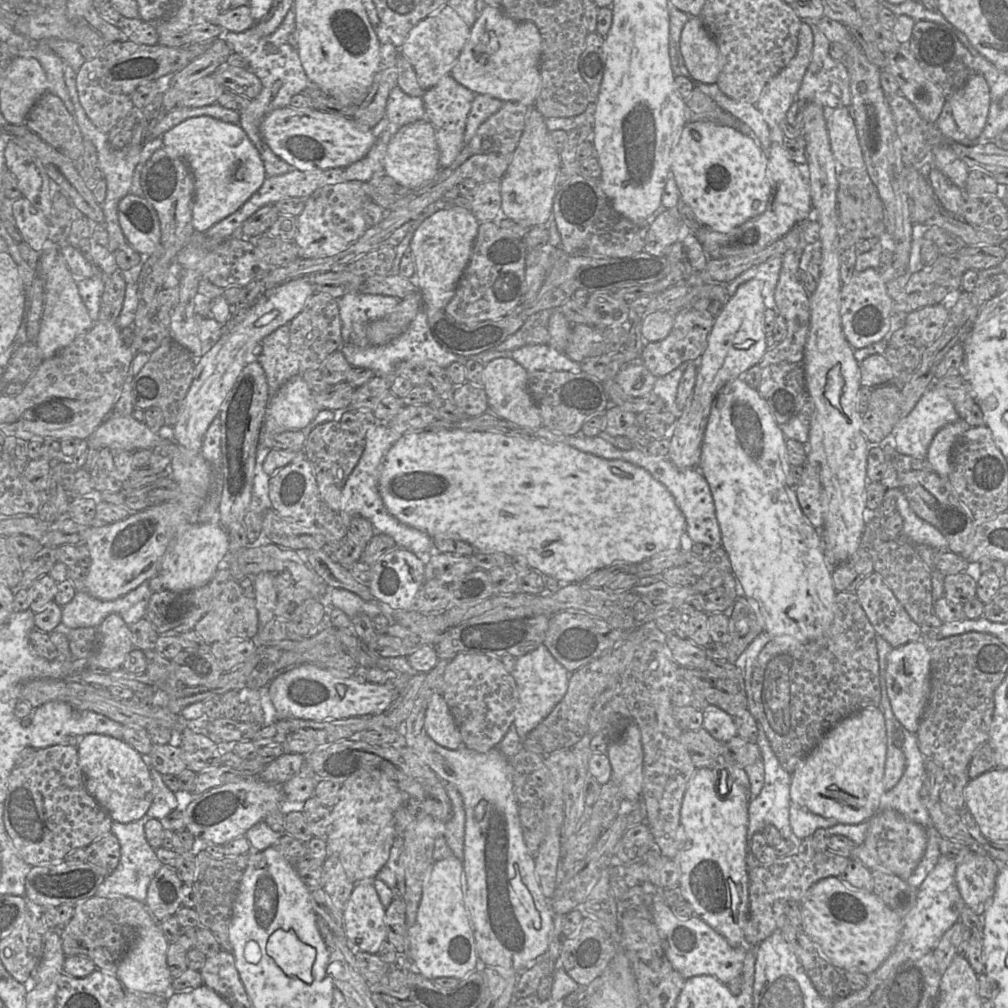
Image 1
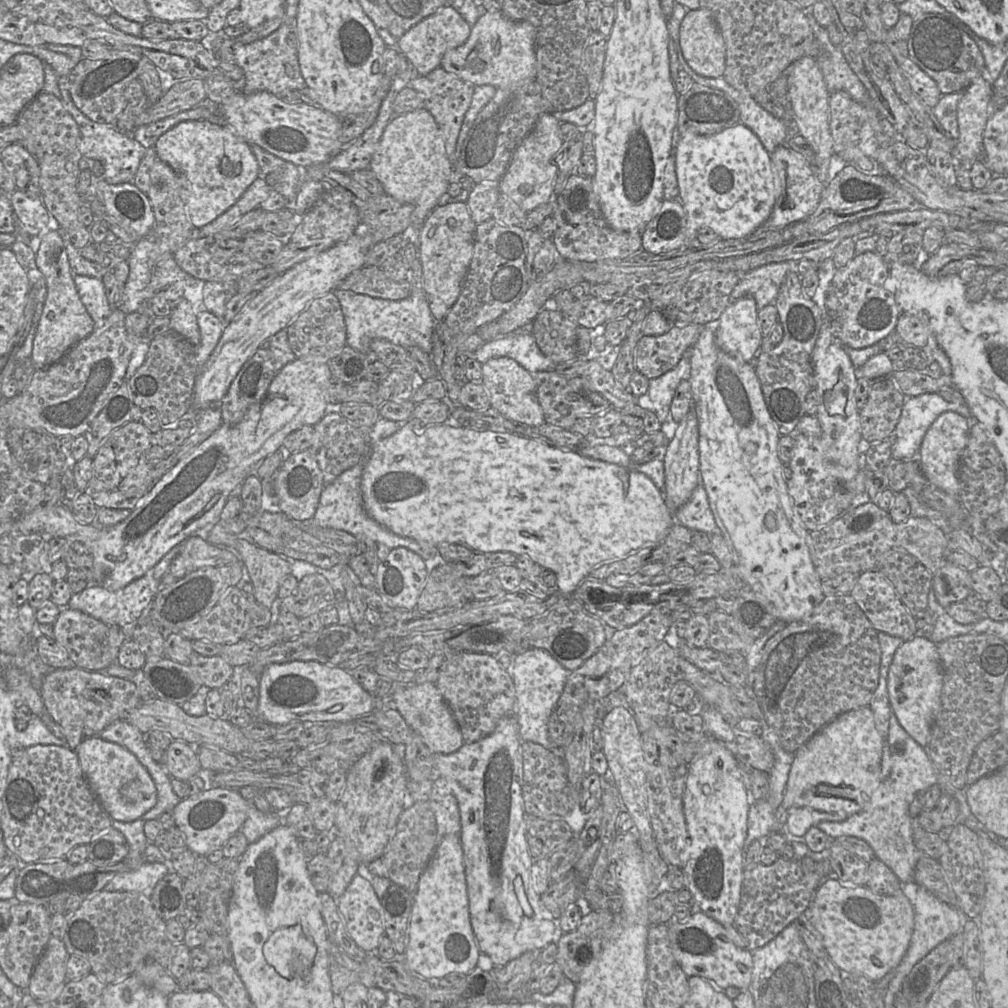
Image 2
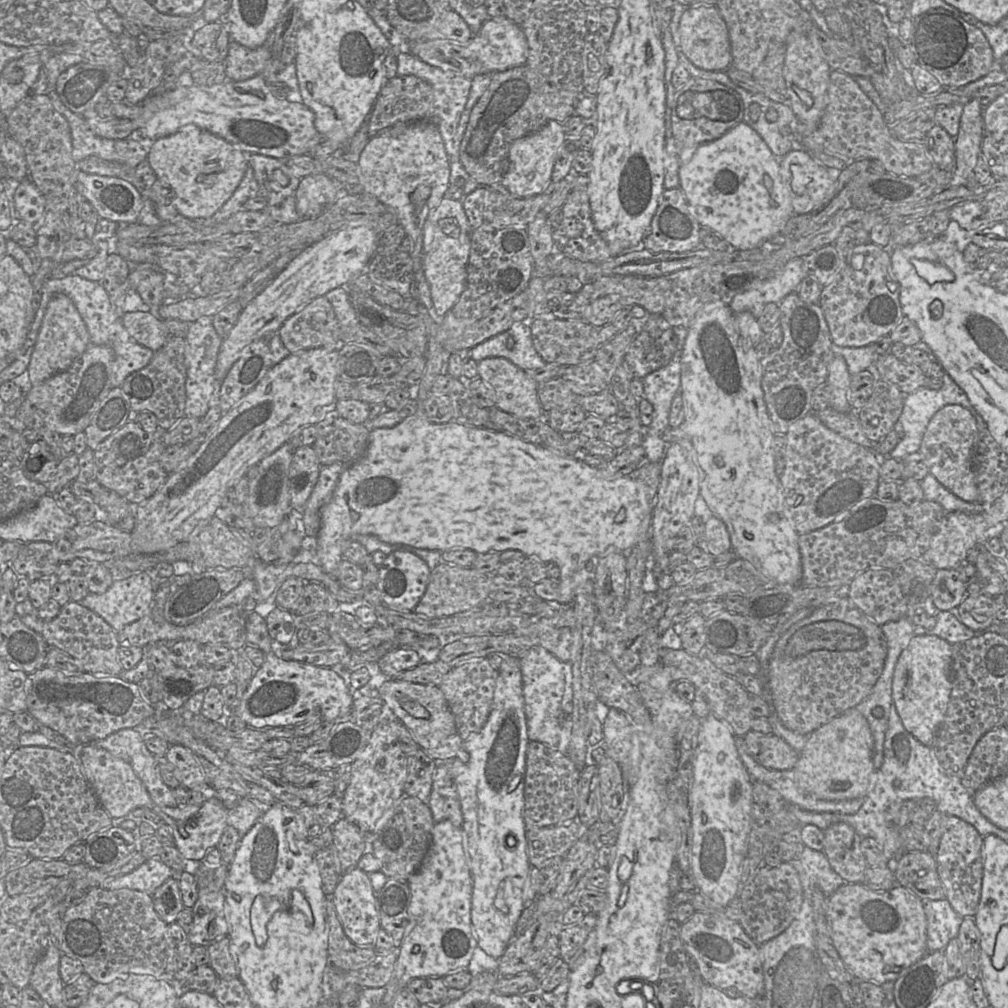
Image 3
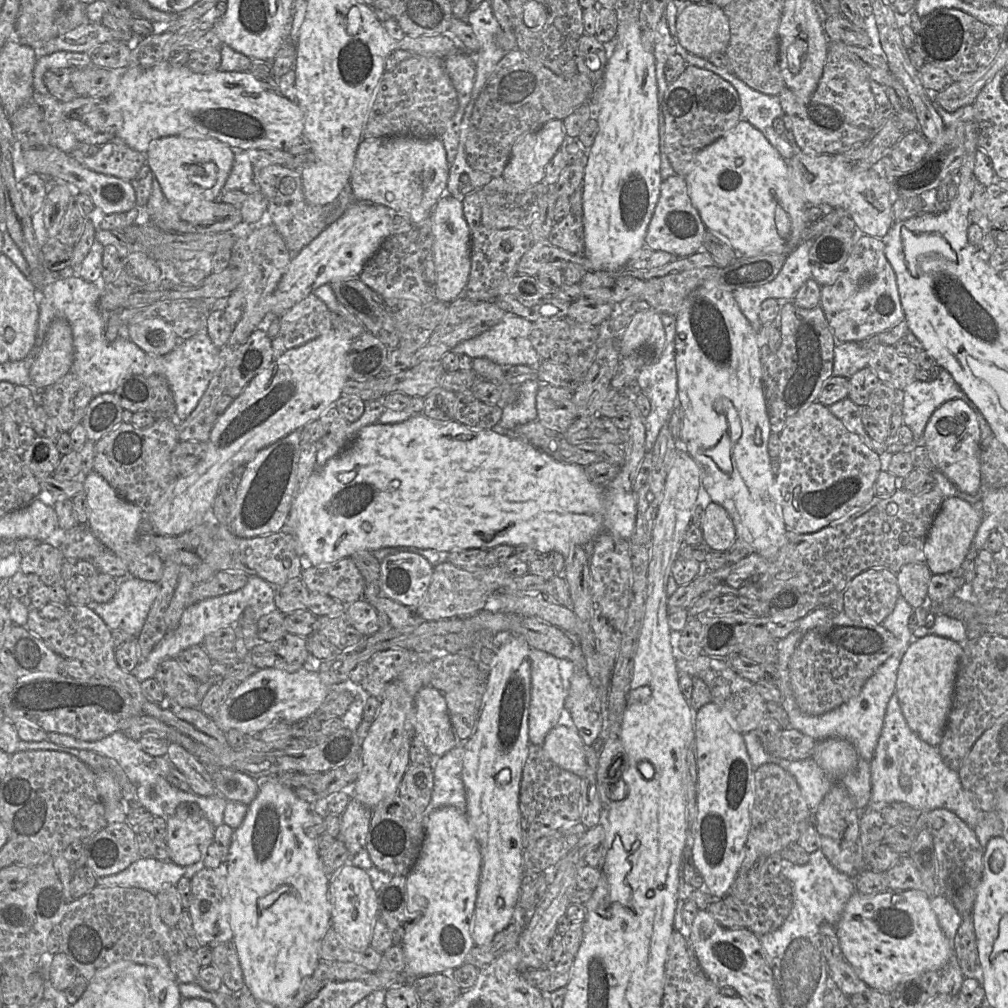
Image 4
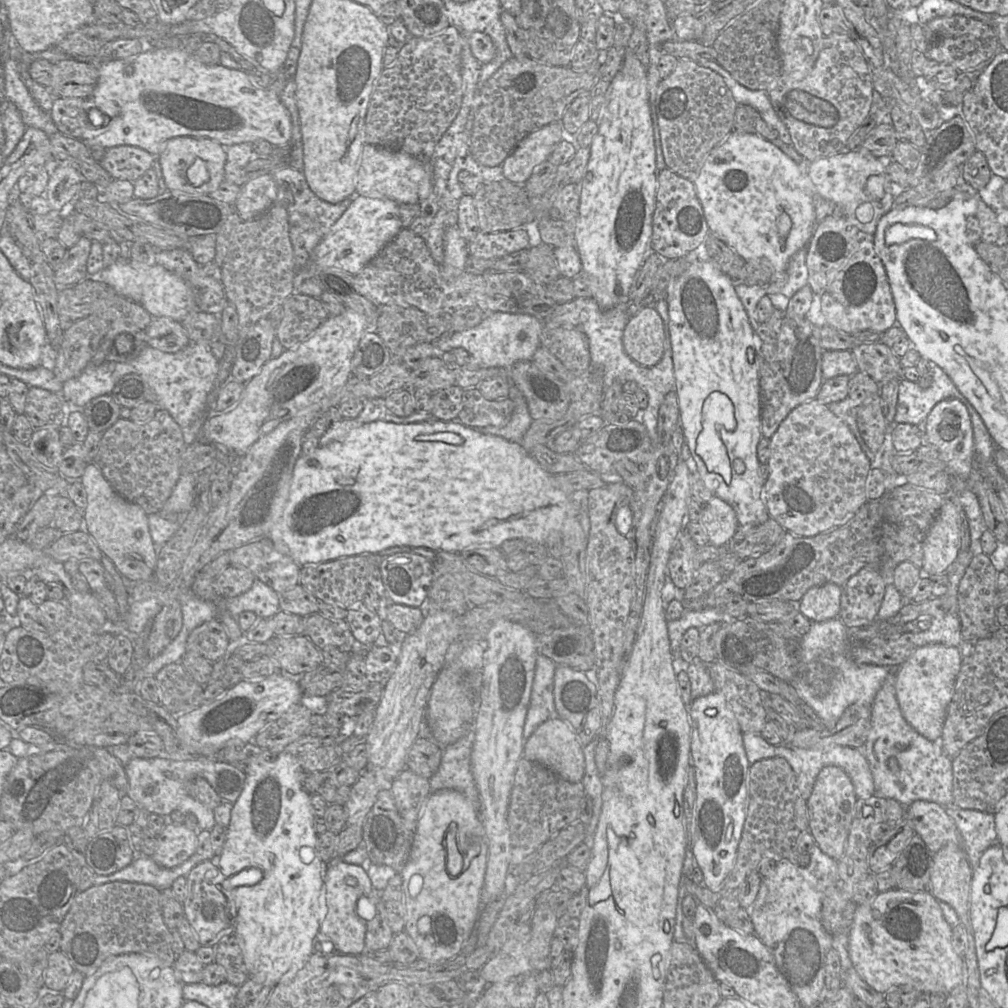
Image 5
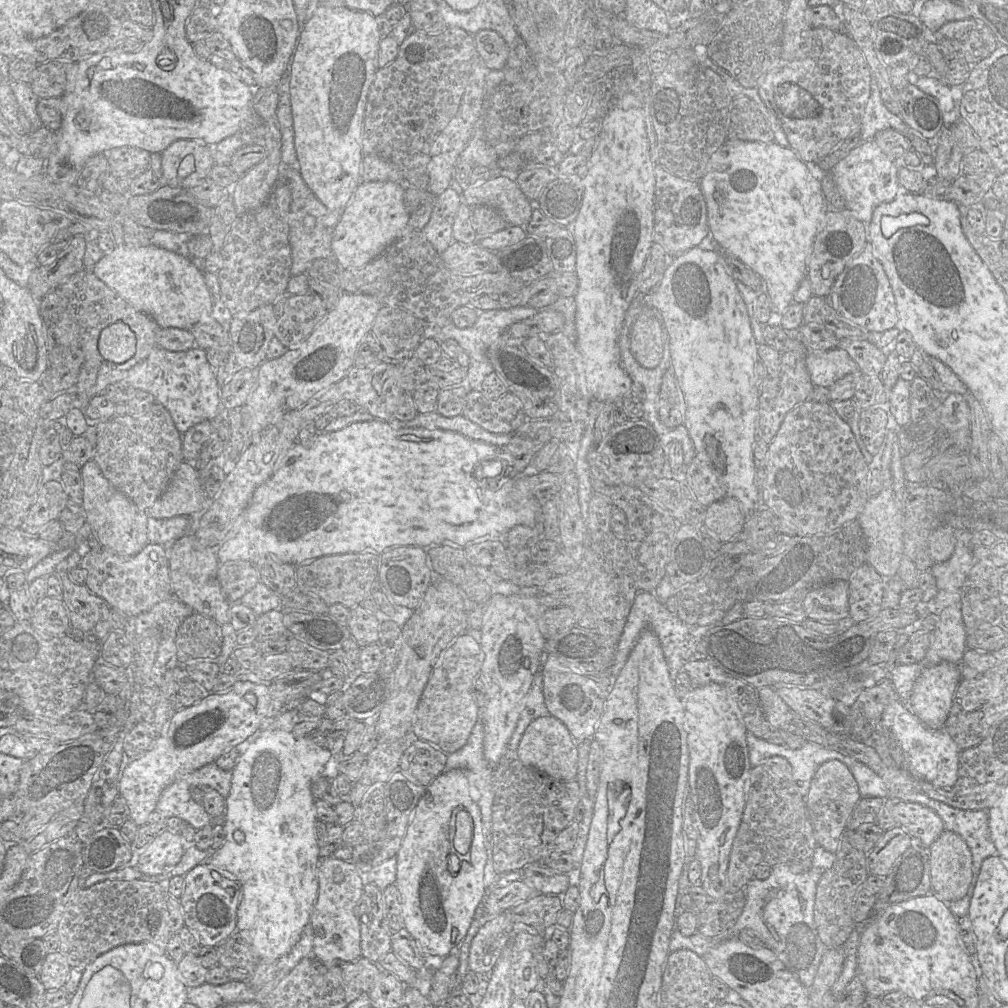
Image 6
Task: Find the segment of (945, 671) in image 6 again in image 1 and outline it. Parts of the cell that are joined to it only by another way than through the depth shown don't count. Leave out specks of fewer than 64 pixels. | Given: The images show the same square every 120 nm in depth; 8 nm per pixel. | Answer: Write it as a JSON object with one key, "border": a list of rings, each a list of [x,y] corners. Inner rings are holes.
{"border":[[[921,640],[892,648],[887,655],[885,682],[892,711],[902,726],[916,733],[930,694],[930,651]]]}

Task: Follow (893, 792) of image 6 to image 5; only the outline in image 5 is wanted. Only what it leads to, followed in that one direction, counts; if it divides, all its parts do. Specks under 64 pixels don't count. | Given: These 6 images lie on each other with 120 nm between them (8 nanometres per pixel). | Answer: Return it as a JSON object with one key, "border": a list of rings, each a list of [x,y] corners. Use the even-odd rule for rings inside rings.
{"border":[[[944,808],[957,828],[961,847],[974,871],[985,850],[997,844],[994,815],[972,809]]]}

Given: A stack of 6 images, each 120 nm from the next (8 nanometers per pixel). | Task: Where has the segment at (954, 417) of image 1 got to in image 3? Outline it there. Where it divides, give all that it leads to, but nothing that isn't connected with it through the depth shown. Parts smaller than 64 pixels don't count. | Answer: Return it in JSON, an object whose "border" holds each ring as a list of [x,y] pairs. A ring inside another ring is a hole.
{"border":[[[946,373],[941,377],[941,379],[943,384],[940,389],[935,390],[927,387],[922,387],[915,392],[905,395],[903,409],[898,419],[898,424],[900,424],[903,431],[903,437],[899,440],[899,442],[890,452],[888,457],[901,460],[905,456],[919,451],[924,433],[931,418],[941,408],[950,404],[958,404],[968,409],[975,418],[976,424],[978,425],[978,420],[981,420],[983,422],[985,430],[987,430],[987,433],[989,434],[987,424],[984,422],[984,420],[975,410],[975,408],[971,405],[965,392]]]}

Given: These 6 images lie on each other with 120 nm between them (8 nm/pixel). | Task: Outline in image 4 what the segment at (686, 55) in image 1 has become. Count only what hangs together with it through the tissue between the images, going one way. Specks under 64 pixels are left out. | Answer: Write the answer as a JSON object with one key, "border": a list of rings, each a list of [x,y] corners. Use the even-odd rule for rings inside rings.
{"border":[[[711,2],[688,4],[677,17],[676,38],[688,52],[707,60],[713,53],[724,53],[729,45],[728,18],[722,8]]]}

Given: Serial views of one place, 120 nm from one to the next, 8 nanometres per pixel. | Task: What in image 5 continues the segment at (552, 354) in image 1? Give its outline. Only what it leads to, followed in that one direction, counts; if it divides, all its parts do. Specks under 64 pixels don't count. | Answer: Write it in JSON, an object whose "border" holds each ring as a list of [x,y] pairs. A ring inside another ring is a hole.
{"border":[[[490,312],[477,326],[447,333],[431,343],[435,343],[444,352],[450,352],[454,348],[465,349],[477,361],[479,368],[509,368],[518,361],[531,361],[540,347],[542,325],[542,321],[528,314]]]}

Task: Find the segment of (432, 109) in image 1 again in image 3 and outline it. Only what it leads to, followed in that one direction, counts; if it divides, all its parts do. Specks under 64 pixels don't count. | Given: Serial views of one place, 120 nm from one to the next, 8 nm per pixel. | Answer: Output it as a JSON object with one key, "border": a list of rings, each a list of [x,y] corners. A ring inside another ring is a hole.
{"border":[[[397,51],[395,54],[397,58],[397,75],[414,75],[427,81],[431,85],[434,96],[432,122],[439,129],[447,156],[450,160],[450,155],[452,155],[452,145],[455,141],[458,124],[470,94],[472,78],[453,71],[444,71],[439,67],[422,61],[418,57],[406,51]]]}

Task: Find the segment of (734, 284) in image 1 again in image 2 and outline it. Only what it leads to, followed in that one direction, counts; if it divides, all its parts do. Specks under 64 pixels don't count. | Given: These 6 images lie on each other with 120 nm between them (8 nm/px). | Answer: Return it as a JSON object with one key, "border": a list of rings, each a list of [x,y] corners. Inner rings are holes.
{"border":[[[794,261],[770,263],[741,274],[739,282],[730,294],[730,303],[742,297],[750,296],[755,300],[758,311],[769,304],[773,304],[786,275],[795,268],[796,263]]]}

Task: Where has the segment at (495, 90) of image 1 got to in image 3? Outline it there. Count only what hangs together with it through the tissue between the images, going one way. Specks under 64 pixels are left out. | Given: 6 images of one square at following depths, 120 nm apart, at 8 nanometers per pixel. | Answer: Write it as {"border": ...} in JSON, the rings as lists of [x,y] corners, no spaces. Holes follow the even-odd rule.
{"border":[[[506,16],[489,17],[482,25],[478,33],[465,43],[457,43],[445,38],[436,38],[432,40],[405,40],[403,49],[396,51],[406,51],[418,57],[422,61],[439,67],[444,71],[453,71],[469,78],[477,74],[494,73],[504,71],[527,63],[528,45],[523,30]]]}

